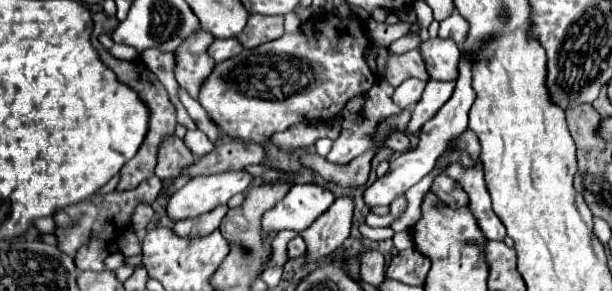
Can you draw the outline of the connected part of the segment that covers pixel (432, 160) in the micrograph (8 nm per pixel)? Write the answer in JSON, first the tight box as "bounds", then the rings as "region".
{"bounds":[363,59,475,209],"region":[[[461,59],[459,65],[459,79],[455,85],[455,91],[449,99],[449,105],[441,107],[441,113],[437,113],[437,117],[433,117],[433,121],[427,121],[419,133],[419,143],[417,147],[397,155],[393,159],[393,165],[389,169],[389,173],[385,177],[377,177],[375,183],[371,183],[365,191],[363,191],[363,201],[369,209],[377,207],[377,205],[391,205],[399,195],[403,195],[409,187],[413,187],[415,183],[419,183],[437,163],[437,159],[449,149],[449,143],[459,137],[465,129],[467,129],[467,115],[469,109],[475,101],[475,93],[471,87],[471,65],[467,59]]]}

